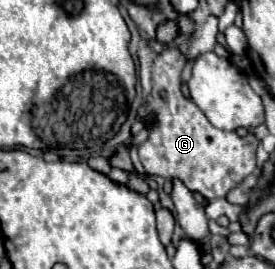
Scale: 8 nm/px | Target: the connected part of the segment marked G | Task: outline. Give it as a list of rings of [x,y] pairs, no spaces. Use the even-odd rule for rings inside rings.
[[[169,45],[163,53],[155,57],[151,83],[153,93],[147,103],[141,105],[139,115],[155,113],[157,125],[149,133],[149,139],[139,145],[139,161],[143,163],[145,171],[151,175],[161,175],[165,179],[179,177],[187,189],[193,193],[201,193],[205,199],[219,199],[227,197],[227,193],[237,187],[247,175],[257,169],[256,149],[259,140],[255,135],[237,135],[235,131],[221,131],[205,119],[205,115],[197,109],[197,105],[183,97],[181,93],[181,71],[187,59],[183,53]],[[161,91],[165,91],[165,99],[161,101]]]

